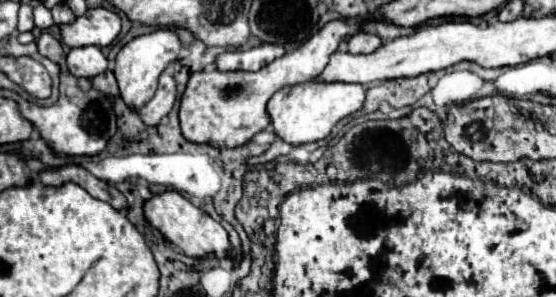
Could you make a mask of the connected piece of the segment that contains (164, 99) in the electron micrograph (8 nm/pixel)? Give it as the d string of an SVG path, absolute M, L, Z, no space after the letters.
M163 73L159 77L159 89L155 93L155 97L137 111L137 115L141 117L141 121L145 125L159 125L161 119L171 111L173 103L175 103L175 95L177 95L177 89L175 89L175 81L171 75Z

